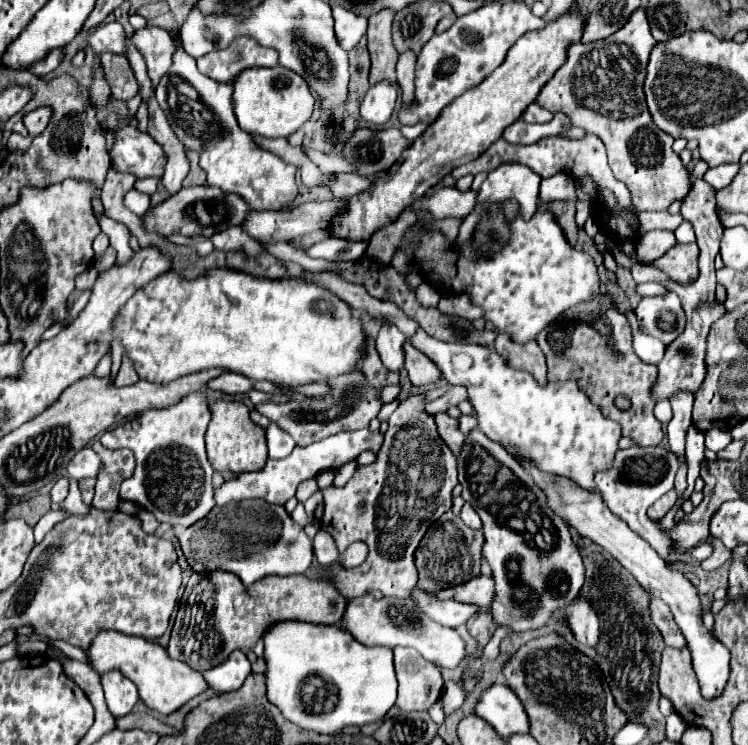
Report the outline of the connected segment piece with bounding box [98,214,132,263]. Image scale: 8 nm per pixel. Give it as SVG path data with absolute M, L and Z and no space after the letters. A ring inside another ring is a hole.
M104 214L98 217L98 223L102 233L106 233L110 237L110 245L118 251L118 261L116 263L128 261L128 257L132 257L132 249L128 245L128 235L130 235L128 229L122 223L118 223L118 221L114 221Z

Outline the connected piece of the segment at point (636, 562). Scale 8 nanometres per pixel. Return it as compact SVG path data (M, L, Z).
M522 461L522 467L546 491L548 503L552 505L552 509L556 513L560 513L580 535L584 535L584 537L592 539L594 543L598 543L600 547L604 547L616 561L620 561L620 565L624 565L624 569L628 569L636 577L636 581L650 595L660 597L668 603L682 635L688 641L688 649L692 653L692 663L694 663L694 671L696 671L696 677L700 683L702 697L704 699L720 697L728 683L728 675L730 675L730 653L720 641L714 641L712 633L702 625L702 619L700 619L702 607L700 607L698 591L682 577L680 571L662 565L664 561L660 561L660 557L656 557L656 551L642 537L636 537L636 533L632 533L632 529L628 529L628 525L624 525L624 521L620 521L604 505L600 495L588 493L588 491L580 489L578 485L572 485L572 481L564 481L564 479L556 479L556 477L548 475L548 473L540 473L538 469L532 469L532 465L528 465L528 461Z

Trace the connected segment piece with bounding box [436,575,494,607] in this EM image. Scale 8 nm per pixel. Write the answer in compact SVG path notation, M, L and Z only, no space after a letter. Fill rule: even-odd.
M474 577L472 581L464 585L456 585L452 589L442 589L436 593L436 599L454 599L460 603L474 603L478 607L490 607L494 597L494 585L492 577Z

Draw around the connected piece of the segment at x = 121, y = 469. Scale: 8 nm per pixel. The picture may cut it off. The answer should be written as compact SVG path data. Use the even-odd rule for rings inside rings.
M90 445L100 459L104 461L104 469L96 477L94 487L94 501L92 505L100 511L116 511L120 503L120 481L128 479L135 469L135 458L131 450L121 449L119 451L108 451L102 445Z

